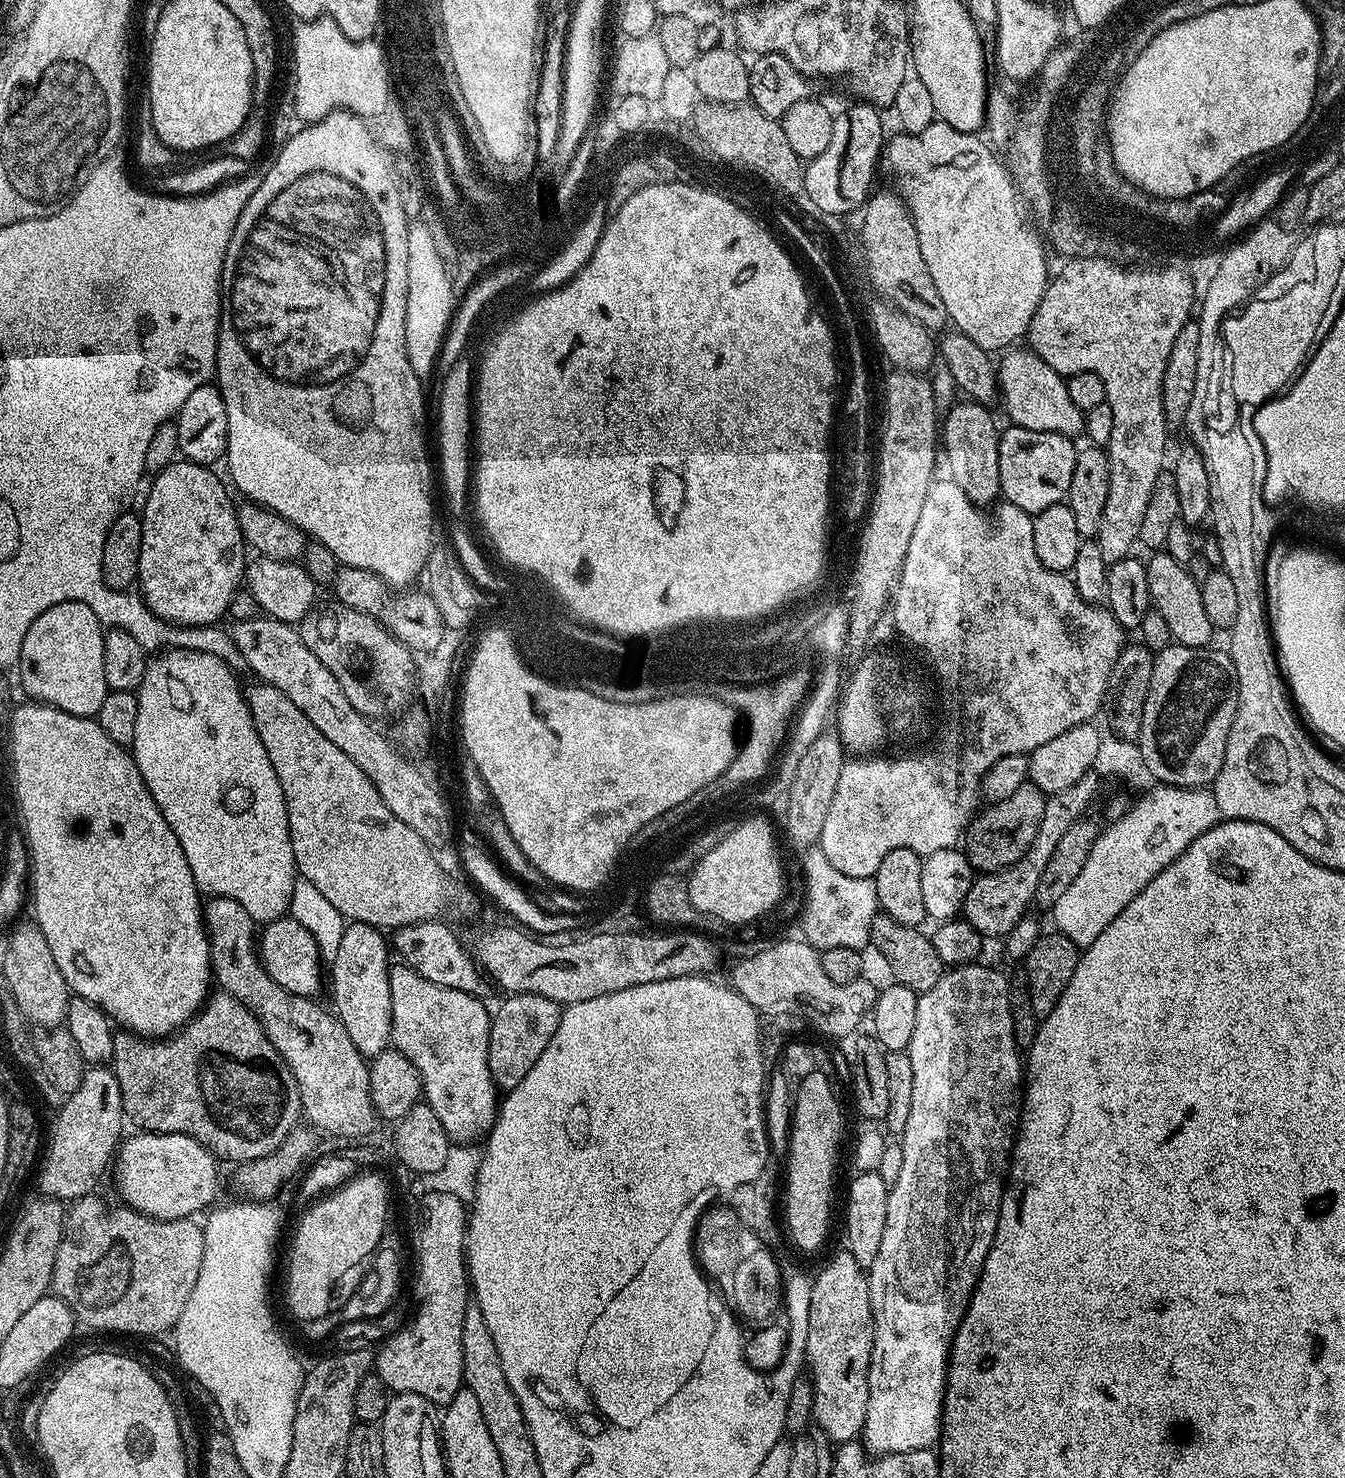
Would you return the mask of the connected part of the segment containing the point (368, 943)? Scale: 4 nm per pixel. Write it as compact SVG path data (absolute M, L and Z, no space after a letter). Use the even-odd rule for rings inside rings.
M349 923L342 934L342 942L339 943L337 956L330 960L330 988L332 984L332 1000L336 1003L336 1008L334 1007L335 1015L340 1017L340 1021L346 1030L346 1034L350 1034L350 1042L354 1042L354 1046L366 1058L382 1054L384 1049L389 1047L392 1042L392 1003L390 1002L390 978L388 977L390 971L390 963L388 964L388 948L390 952L390 944L389 941L388 944L384 941L384 936L385 933L381 931L381 929L370 926L369 924Z

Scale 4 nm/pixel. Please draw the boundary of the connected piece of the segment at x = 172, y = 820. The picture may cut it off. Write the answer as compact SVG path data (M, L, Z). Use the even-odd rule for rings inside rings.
M174 648L153 655L148 661L148 669L136 692L138 698L138 719L134 729L134 742L130 751L138 770L142 774L142 782L150 790L154 802L158 802L158 810L162 810L162 818L174 830L178 842L182 842L182 854L186 854L186 862L190 862L190 874L194 874L194 882L200 887L205 897L221 896L234 898L246 914L257 922L277 920L285 915L291 906L291 891L298 877L294 846L290 842L288 815L286 814L286 798L282 794L282 782L278 782L278 774L274 774L274 766L270 766L270 754L266 754L266 746L262 746L262 738L258 738L258 730L254 730L254 718L248 709L248 701L238 681L237 673L229 668L222 658L214 658L214 654L202 654L198 650Z

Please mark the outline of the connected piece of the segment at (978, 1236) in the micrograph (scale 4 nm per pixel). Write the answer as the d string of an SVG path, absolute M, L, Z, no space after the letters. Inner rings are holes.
M981 962L962 964L945 971L944 977L930 990L918 995L918 1019L914 1021L914 1038L910 1038L910 1046L906 1049L910 1058L910 1066L914 1070L914 1094L910 1098L910 1118L906 1118L906 1126L899 1137L899 1144L902 1146L902 1170L898 1173L898 1182L894 1182L888 1189L888 1205L886 1206L886 1230L882 1230L882 1247L878 1249L878 1258L874 1258L871 1268L867 1269L868 1289L870 1290L870 1302L872 1303L872 1317L874 1318L874 1346L872 1347L872 1357L870 1358L870 1374L868 1375L868 1401L866 1402L866 1422L862 1433L864 1440L863 1451L867 1455L875 1458L877 1456L889 1456L895 1452L908 1452L911 1448L932 1448L940 1439L940 1429L942 1427L942 1417L944 1415L944 1381L948 1379L948 1358L952 1350L952 1339L956 1336L960 1328L962 1318L968 1309L968 1303L972 1300L972 1295L976 1289L976 1283L980 1277L982 1266L986 1262L986 1254L994 1242L994 1234L998 1226L1000 1217L1000 1207L1004 1201L1004 1189L1008 1178L1008 1169L1012 1159L1012 1146L1016 1143L1018 1129L1020 1127L1020 1114L1022 1111L1022 1049L1016 1044L1014 1034L1014 1020L1011 1018L1010 998L1008 997L1009 977L1002 974L996 968L987 968Z

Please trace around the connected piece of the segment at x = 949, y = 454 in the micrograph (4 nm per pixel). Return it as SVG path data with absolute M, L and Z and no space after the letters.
M975 402L953 403L942 416L942 460L948 463L947 475L966 494L971 504L988 506L1000 496L998 474L998 427L987 407Z

